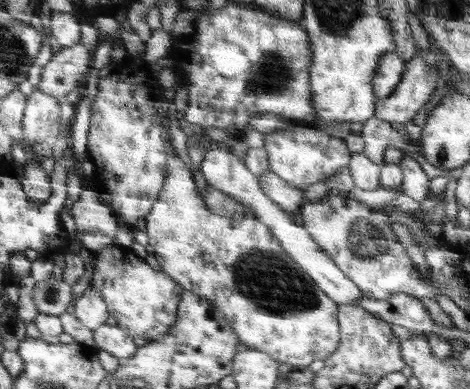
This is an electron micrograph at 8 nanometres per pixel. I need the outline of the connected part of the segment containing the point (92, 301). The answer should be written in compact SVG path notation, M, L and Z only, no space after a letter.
M94 288L83 291L82 296L74 301L71 310L81 323L92 331L100 327L109 316L101 293Z

